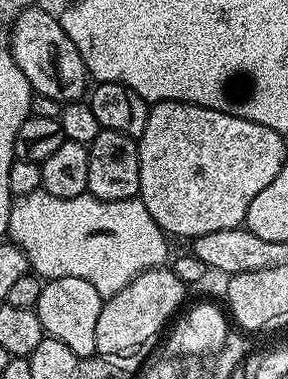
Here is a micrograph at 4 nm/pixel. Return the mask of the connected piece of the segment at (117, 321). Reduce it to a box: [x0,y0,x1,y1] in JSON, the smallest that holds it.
[95,266,188,361]

